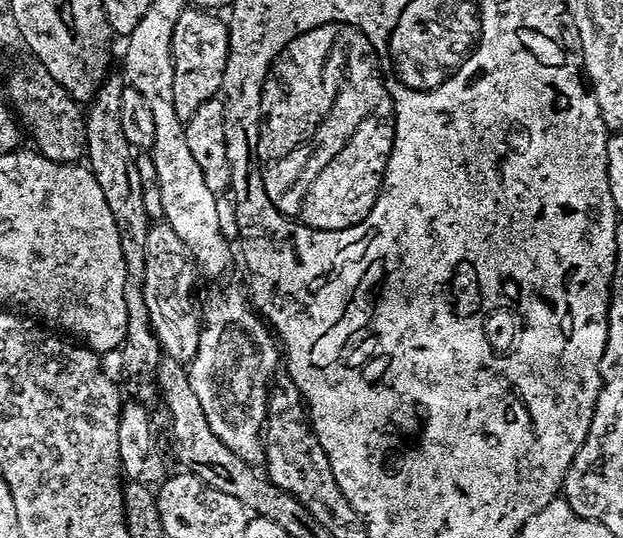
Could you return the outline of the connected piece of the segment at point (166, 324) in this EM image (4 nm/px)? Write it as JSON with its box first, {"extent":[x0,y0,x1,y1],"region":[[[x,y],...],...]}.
{"extent":[145,221,202,365],"region":[[[164,221],[152,224],[147,233],[145,295],[150,326],[161,343],[162,352],[182,365],[193,362],[199,349],[202,316],[199,303],[193,300],[193,286],[199,280],[193,254],[183,245],[179,233]]]}

